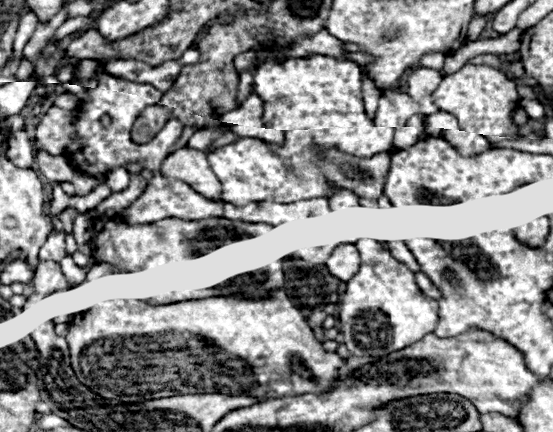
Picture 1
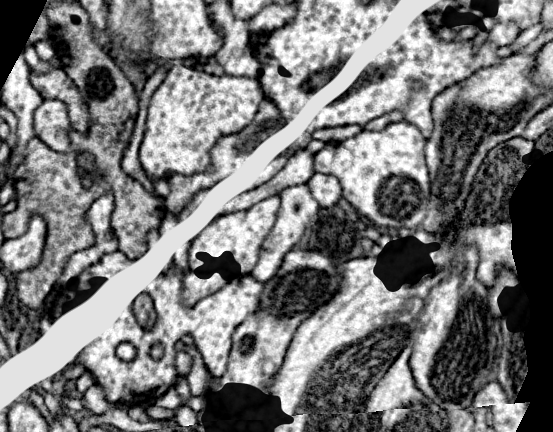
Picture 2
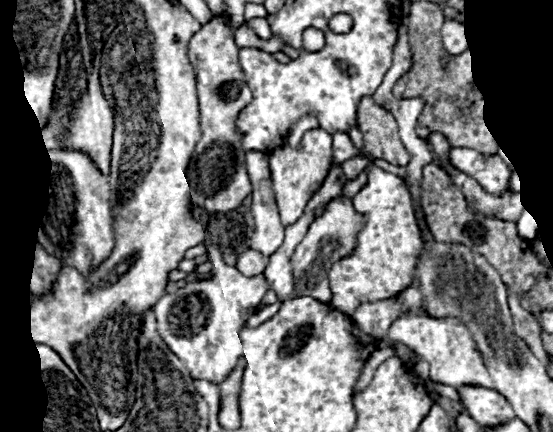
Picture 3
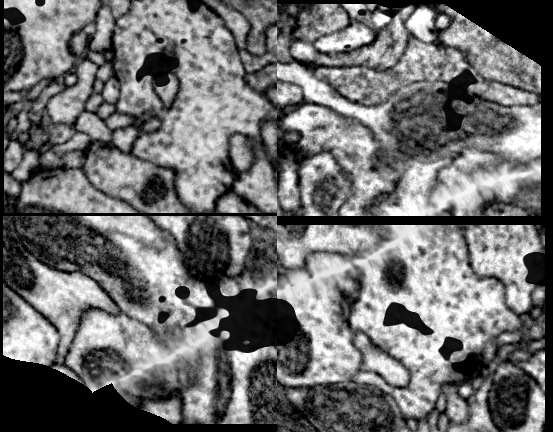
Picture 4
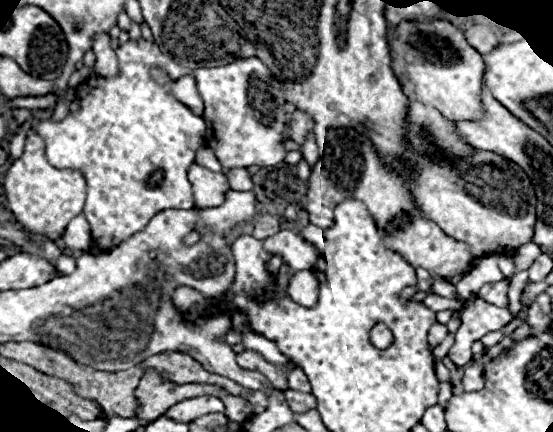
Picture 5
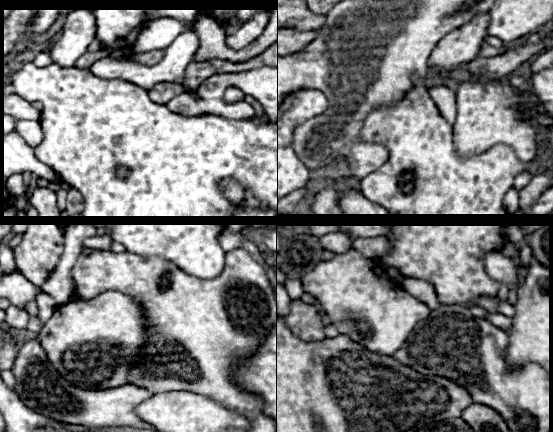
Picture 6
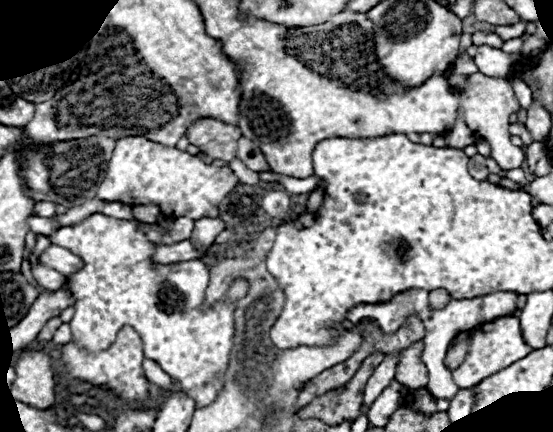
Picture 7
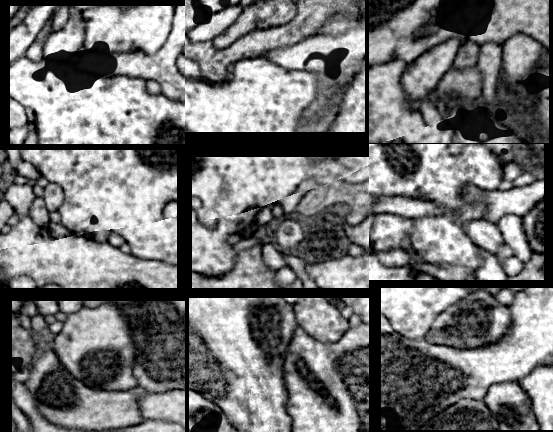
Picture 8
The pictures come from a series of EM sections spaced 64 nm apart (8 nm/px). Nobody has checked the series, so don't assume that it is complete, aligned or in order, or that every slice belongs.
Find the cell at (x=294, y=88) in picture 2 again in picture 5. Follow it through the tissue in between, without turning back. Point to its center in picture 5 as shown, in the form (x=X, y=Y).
(x=135, y=141)

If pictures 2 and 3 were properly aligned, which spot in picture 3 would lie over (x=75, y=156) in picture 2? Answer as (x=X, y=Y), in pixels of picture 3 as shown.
(x=455, y=156)

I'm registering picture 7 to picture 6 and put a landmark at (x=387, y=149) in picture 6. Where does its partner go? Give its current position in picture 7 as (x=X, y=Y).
(x=197, y=315)

